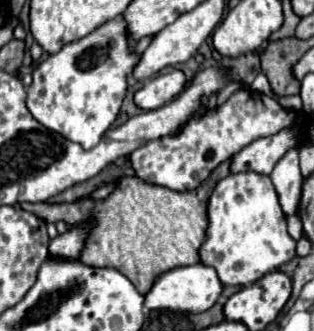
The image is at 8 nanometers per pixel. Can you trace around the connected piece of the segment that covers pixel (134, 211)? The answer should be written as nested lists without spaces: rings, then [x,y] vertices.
[[[215,169],[209,177],[209,181],[205,185],[201,185],[195,191],[187,191],[187,193],[177,193],[171,191],[167,187],[157,187],[157,185],[149,185],[139,177],[123,177],[119,181],[119,187],[105,199],[105,201],[79,201],[79,203],[23,203],[21,207],[25,211],[35,213],[39,219],[43,221],[65,221],[69,227],[75,223],[85,221],[87,217],[93,217],[97,221],[97,225],[93,227],[87,245],[81,253],[81,261],[89,267],[113,267],[117,271],[121,271],[135,287],[141,295],[147,295],[147,291],[153,287],[155,279],[159,279],[159,275],[163,275],[163,271],[171,271],[175,267],[183,267],[183,265],[195,265],[199,263],[199,247],[205,243],[207,235],[207,201],[211,197],[211,191],[215,189],[215,183],[221,179],[223,175]]]

